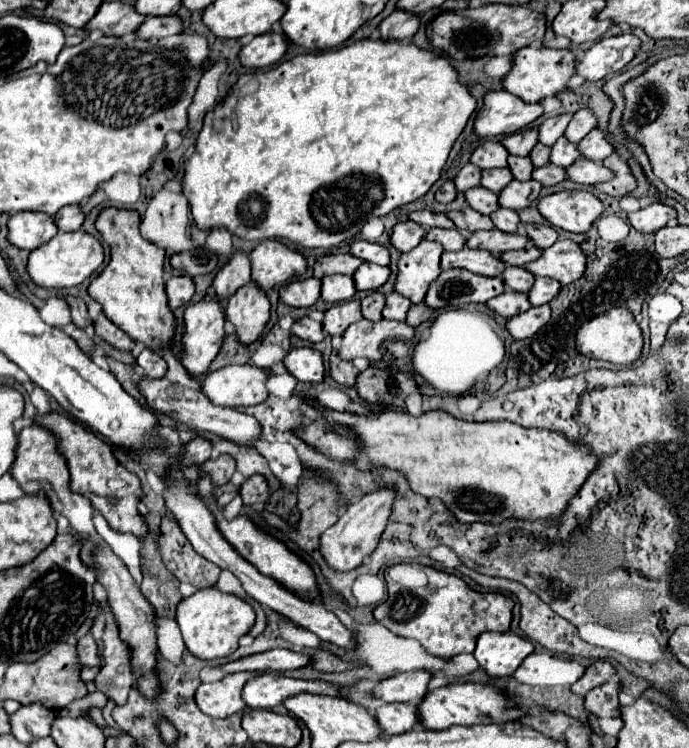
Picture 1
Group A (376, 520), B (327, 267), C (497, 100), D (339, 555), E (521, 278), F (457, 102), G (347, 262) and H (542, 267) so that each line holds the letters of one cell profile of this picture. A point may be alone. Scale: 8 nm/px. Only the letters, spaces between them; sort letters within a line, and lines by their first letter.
A D
B G
C
E
F
H

